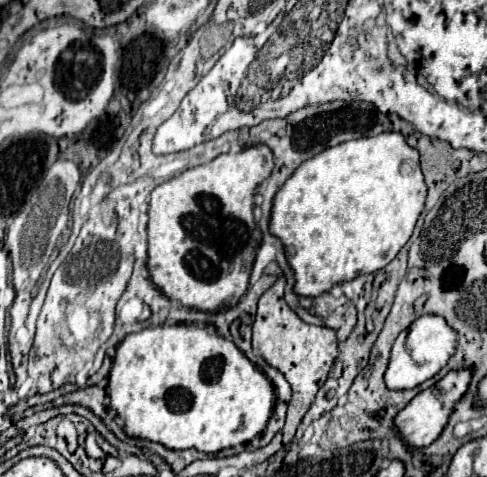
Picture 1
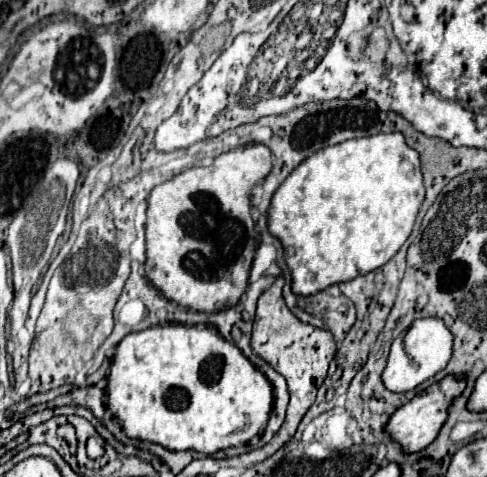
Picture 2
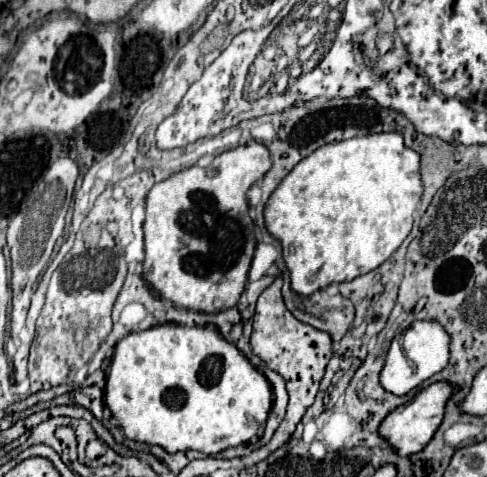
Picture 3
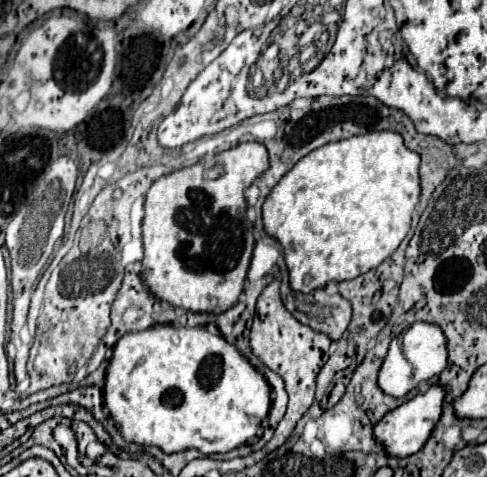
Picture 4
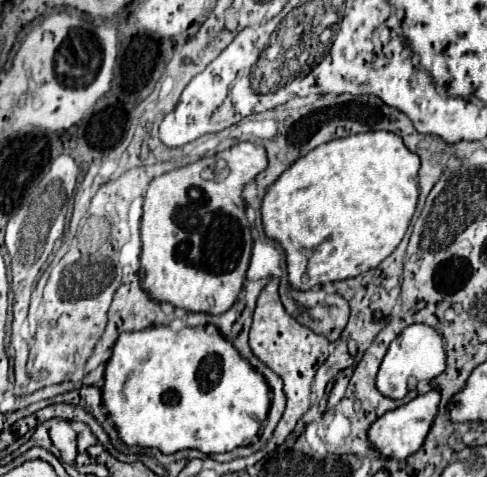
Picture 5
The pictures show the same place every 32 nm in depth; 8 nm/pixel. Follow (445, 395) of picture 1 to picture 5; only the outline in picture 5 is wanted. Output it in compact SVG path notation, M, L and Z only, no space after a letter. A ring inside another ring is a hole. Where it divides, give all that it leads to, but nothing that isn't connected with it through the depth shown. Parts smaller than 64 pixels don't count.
M430 390L424 396L416 396L406 406L400 406L400 408L392 410L392 412L386 412L384 416L380 416L368 428L368 442L370 442L370 446L378 450L382 460L388 460L388 458L404 460L404 458L412 456L424 444L428 428L432 426L436 414L438 414L438 402L440 402L440 392L438 390Z

